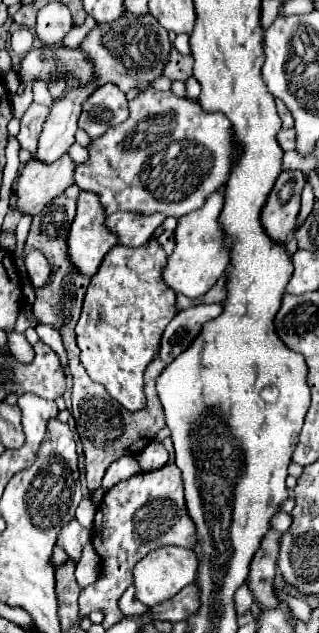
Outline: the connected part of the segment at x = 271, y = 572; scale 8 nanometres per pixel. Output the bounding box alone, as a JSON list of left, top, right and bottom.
[248,529,282,609]

